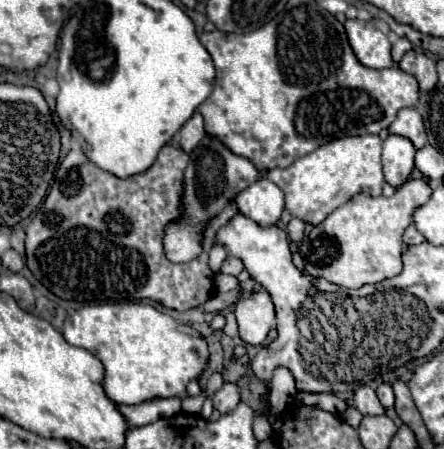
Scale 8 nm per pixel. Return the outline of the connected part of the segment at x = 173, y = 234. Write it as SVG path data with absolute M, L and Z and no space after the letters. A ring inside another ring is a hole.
M204 136L202 142L190 152L190 162L184 172L184 216L166 228L164 252L172 262L190 262L200 254L202 230L212 216L216 216L226 202L234 200L236 192L244 184L252 184L260 178L260 172L248 158L236 156L216 136Z

